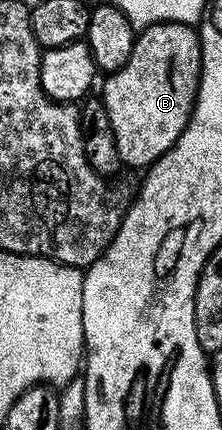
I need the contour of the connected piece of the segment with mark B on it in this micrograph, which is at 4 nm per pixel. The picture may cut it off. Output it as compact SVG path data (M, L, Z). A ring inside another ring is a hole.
M164 22L143 28L135 35L128 62L105 77L106 85L100 93L101 102L108 110L108 119L112 121L112 130L116 130L116 150L120 150L120 158L127 169L149 168L174 145L180 134L184 134L184 126L188 126L198 100L201 73L202 40L198 37L197 27Z

